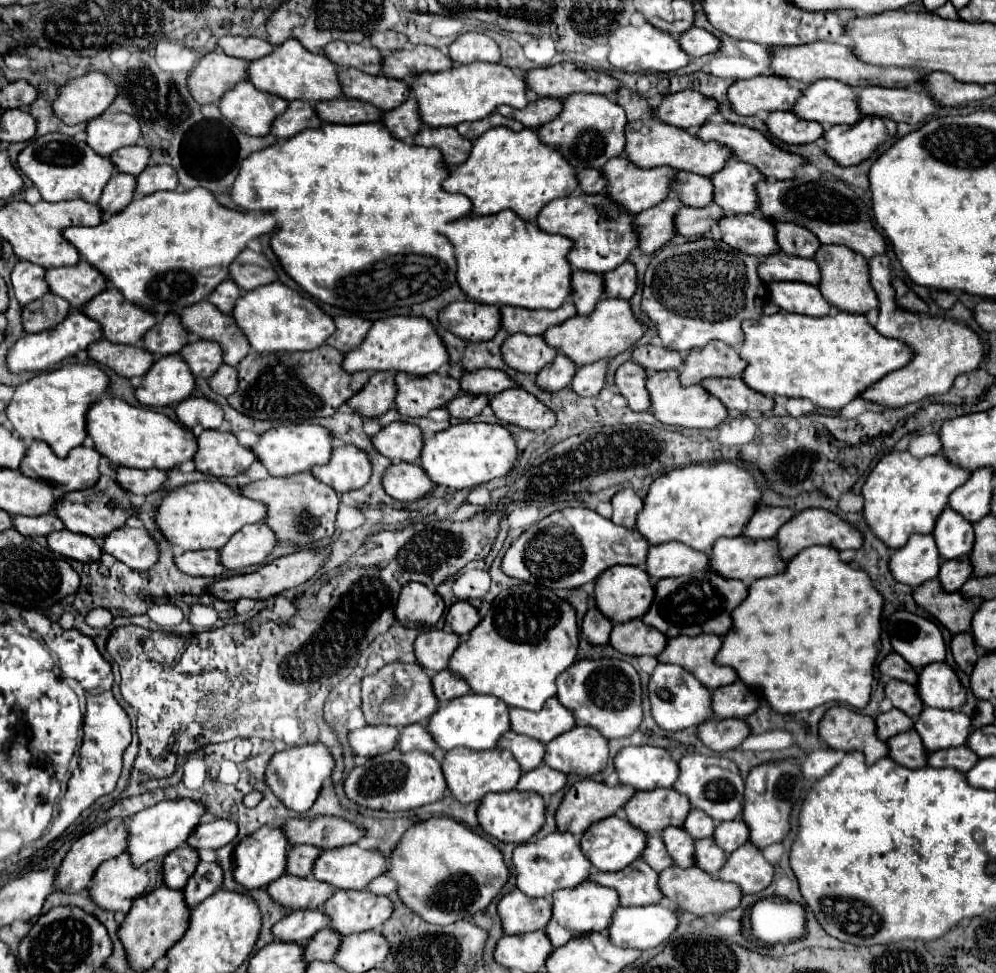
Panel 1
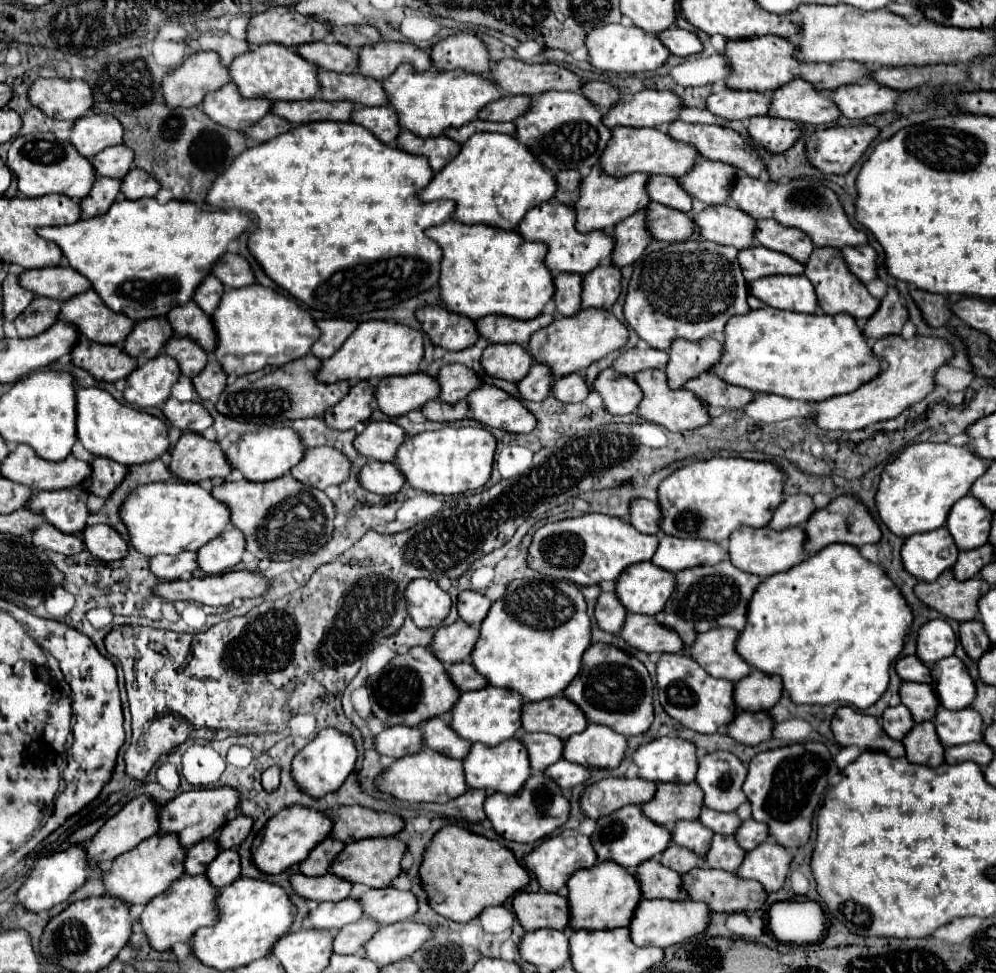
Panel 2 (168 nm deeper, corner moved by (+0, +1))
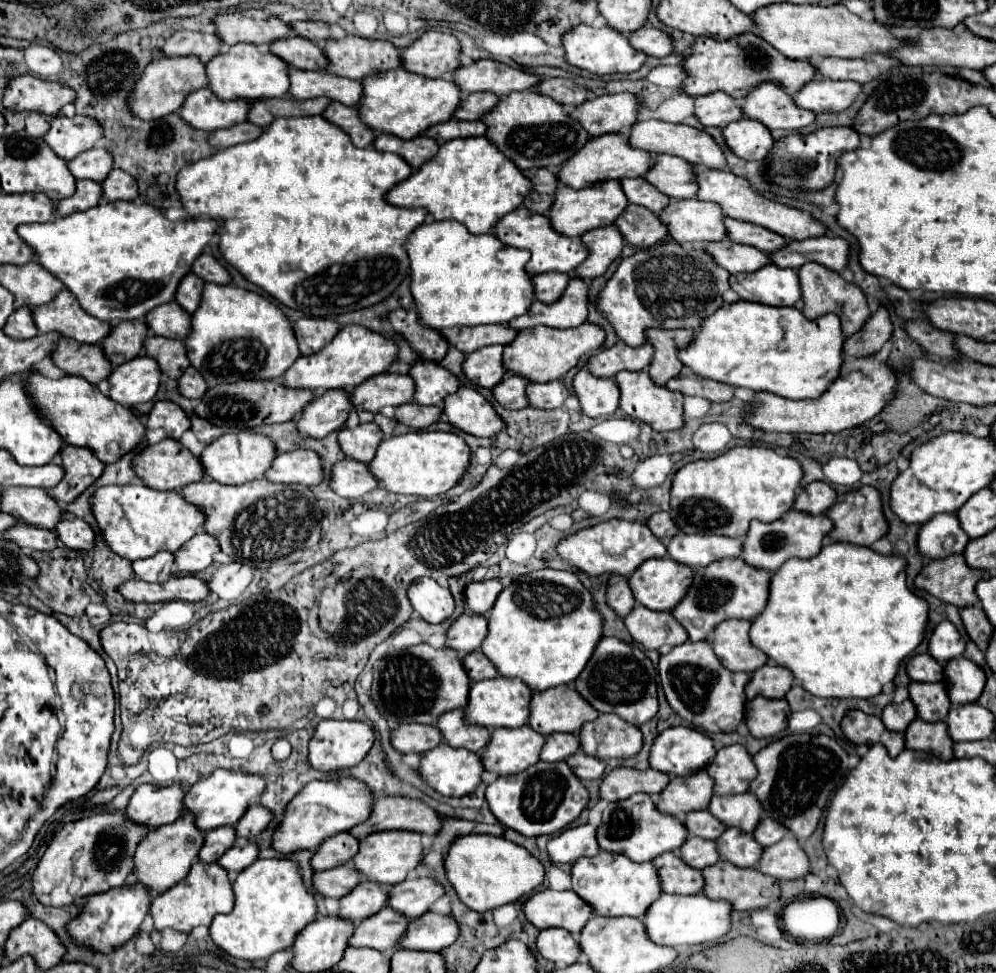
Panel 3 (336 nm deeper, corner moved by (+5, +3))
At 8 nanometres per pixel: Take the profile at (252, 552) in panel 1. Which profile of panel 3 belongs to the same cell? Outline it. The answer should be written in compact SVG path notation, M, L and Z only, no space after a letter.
M200 531L192 539L188 539L182 549L172 553L174 555L174 567L180 573L198 573L212 563L212 555L216 551L220 551L218 541L212 535Z

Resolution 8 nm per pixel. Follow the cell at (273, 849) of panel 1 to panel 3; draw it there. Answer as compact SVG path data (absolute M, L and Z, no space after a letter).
M342 777L338 781L310 781L302 791L290 801L282 825L274 833L274 847L282 853L294 853L298 849L316 849L326 837L340 831L350 831L370 817L372 811L372 791L366 783Z

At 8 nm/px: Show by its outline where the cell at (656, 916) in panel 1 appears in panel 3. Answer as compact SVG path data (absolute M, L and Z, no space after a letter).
M662 893L658 901L652 903L648 913L644 915L646 931L650 939L658 945L680 947L680 945L694 945L694 943L714 943L720 941L732 929L730 919L732 907L726 901L712 901L706 895L668 895Z

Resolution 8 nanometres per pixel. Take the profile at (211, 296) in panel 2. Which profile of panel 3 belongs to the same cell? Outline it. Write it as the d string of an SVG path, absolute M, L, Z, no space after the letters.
M192 273L184 275L182 277L182 283L178 285L178 291L174 295L174 301L178 305L182 305L188 313L194 313L200 305L200 297L202 297L202 287L204 287L204 281Z

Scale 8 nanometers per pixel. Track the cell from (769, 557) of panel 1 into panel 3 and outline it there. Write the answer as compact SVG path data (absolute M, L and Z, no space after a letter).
M788 511L786 515L782 515L778 521L772 523L762 523L762 521L754 521L750 525L750 531L744 539L744 553L742 559L746 563L750 563L752 567L760 567L760 569L768 569L768 571L778 571L778 567L792 559L792 557L800 557L800 559L808 559L820 553L822 549L822 541L824 537L832 531L832 521L826 515L810 515L804 511Z

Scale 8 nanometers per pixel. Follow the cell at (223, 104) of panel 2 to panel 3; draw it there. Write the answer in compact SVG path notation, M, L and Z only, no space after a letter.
M198 89L186 97L178 109L178 115L194 129L216 131L246 121L246 111L248 105L244 101L226 103L222 99L216 99L216 95L208 89Z

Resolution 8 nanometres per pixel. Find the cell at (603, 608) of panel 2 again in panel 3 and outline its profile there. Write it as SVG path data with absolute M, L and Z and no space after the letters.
M612 575L610 581L608 581L606 599L608 599L608 605L610 605L620 617L626 617L626 615L634 609L634 603L636 603L634 593L630 591L630 585L628 585L628 577Z

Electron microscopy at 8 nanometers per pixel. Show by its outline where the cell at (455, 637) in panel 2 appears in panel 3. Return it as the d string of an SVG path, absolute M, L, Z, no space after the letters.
M462 613L448 629L446 647L456 649L460 655L478 651L482 639L486 639L486 631L488 631L488 619L484 615Z

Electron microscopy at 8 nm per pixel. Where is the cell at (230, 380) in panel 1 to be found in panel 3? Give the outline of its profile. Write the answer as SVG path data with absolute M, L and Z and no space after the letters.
M188 367L182 373L182 377L178 379L178 387L176 389L178 389L180 395L184 395L188 399L200 399L206 393L208 385L206 385L204 377L194 367Z

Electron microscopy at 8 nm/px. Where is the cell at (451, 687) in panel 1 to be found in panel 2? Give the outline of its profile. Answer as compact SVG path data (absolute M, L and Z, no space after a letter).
M463 661L463 663L455 663L455 665L447 665L445 667L447 675L451 677L453 685L463 693L463 691L477 691L487 687L487 681L483 679L483 675L479 675L471 663Z

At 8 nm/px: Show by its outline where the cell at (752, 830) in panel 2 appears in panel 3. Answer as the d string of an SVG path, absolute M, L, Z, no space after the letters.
M770 817L762 819L762 823L760 823L758 829L754 831L758 843L762 843L764 847L778 843L778 841L784 839L788 833L790 833L790 831L786 831L786 827L782 827L782 823L778 823L776 819L770 819Z

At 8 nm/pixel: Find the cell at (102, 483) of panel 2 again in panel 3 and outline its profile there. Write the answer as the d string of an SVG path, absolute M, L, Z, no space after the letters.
M64 445L60 451L64 479L48 489L50 497L60 505L74 501L86 487L90 487L104 471L104 463L90 451L74 445Z

